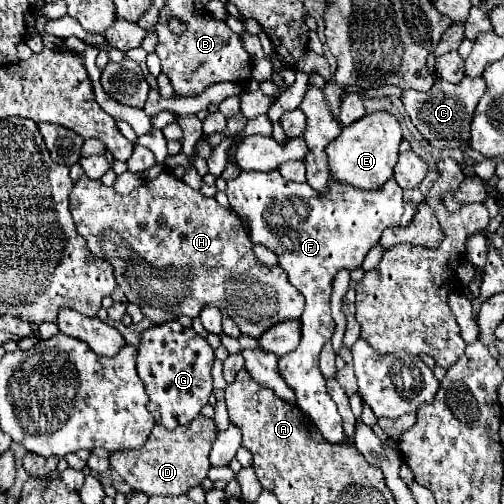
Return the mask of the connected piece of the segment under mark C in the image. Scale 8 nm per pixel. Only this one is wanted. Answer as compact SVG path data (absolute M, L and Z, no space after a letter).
M465 76L459 84L435 80L435 84L429 92L405 90L401 100L403 100L405 110L411 116L413 124L417 126L417 130L423 134L423 138L431 146L435 146L435 148L457 148L457 146L461 146L463 140L469 140L469 124L471 124L475 106L479 104L483 92L485 92L485 80L483 78Z

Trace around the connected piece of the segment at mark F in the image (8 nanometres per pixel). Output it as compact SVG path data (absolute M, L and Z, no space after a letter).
M239 168L239 176L235 180L227 182L227 196L229 196L231 208L239 216L249 218L251 240L257 244L263 244L265 248L269 248L271 252L277 254L279 266L287 272L289 282L305 296L307 304L305 304L305 312L301 316L301 344L293 352L279 358L279 372L285 378L285 382L295 390L297 406L307 416L311 416L311 420L315 422L315 426L319 428L323 438L329 440L331 444L343 444L345 434L343 434L343 426L341 426L341 416L339 416L333 400L327 396L325 378L319 372L319 352L321 352L323 344L331 340L333 330L335 330L335 322L333 322L331 310L329 310L329 296L331 296L331 288L333 288L333 278L341 268L353 270L353 268L361 266L361 262L367 256L367 252L371 250L371 246L379 242L383 230L399 224L399 220L403 216L403 190L395 184L393 178L385 182L385 188L381 188L381 192L341 188L337 184L337 180L329 180L329 192L317 194L317 190L313 190L307 182L303 182L303 184L289 182L277 170L273 170L273 172L245 172Z

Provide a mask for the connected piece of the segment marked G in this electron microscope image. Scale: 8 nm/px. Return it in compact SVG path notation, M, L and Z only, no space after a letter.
M165 322L143 332L137 370L149 394L147 410L157 424L165 426L167 430L175 430L177 426L189 424L199 416L201 408L213 394L211 366L213 348L193 328L185 328L179 322Z

